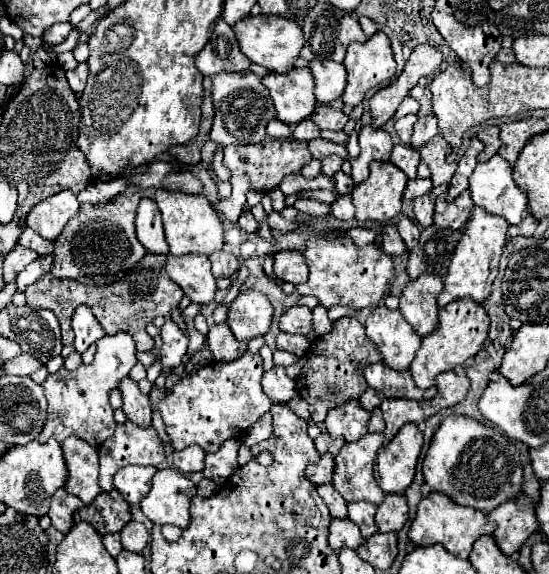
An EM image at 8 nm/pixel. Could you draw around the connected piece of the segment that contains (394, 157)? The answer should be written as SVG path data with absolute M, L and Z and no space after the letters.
M395 145L391 153L391 161L401 169L405 171L405 175L409 179L415 179L417 177L417 165L419 165L419 149L413 149L413 147L405 147L405 145Z

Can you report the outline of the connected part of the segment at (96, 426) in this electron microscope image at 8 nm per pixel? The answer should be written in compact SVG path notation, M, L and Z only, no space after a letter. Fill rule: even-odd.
M117 331L115 335L105 335L103 339L97 341L97 352L92 364L81 365L75 371L59 369L57 373L49 375L43 381L45 397L49 403L47 407L49 415L43 431L39 433L39 441L45 443L49 437L55 437L61 443L69 435L77 435L79 439L85 439L93 447L99 447L107 437L113 435L117 427L113 419L113 409L109 405L109 391L117 387L121 377L129 375L135 363L137 363L137 349L133 337L125 331ZM57 407L61 413L57 411Z

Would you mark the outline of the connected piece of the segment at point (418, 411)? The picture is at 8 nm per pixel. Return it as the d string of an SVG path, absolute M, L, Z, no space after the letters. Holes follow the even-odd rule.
M385 399L381 403L383 419L385 419L385 437L387 441L393 439L393 435L405 425L405 423L417 423L425 419L425 409L419 401L409 399ZM421 417L421 419L413 419Z

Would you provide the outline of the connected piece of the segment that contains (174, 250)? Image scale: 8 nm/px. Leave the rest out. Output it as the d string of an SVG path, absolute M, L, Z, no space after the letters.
M157 189L155 191L155 201L159 205L159 211L163 215L163 227L165 227L165 237L169 243L169 255L211 255L213 251L221 251L223 247L223 225L221 219L217 217L215 209L211 207L207 197L197 197L197 195L187 195L181 191L165 191Z

